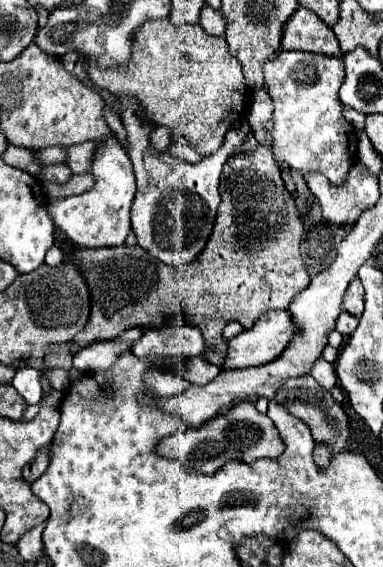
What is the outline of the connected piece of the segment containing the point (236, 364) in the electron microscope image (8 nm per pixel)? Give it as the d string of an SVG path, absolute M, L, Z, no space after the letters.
M266 310L266 314L262 314L262 318L258 318L254 328L244 330L242 334L238 334L230 340L224 338L224 342L228 346L224 368L230 370L230 368L250 368L250 366L268 364L282 354L282 350L292 342L292 338L298 332L300 332L300 328L294 324L288 310Z

